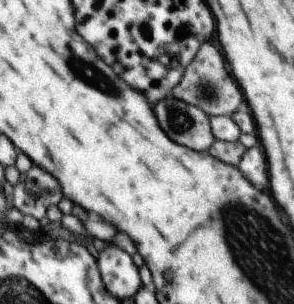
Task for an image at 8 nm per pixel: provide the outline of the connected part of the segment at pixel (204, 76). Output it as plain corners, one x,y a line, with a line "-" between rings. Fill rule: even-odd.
208,42
200,45
199,51
195,53
195,57
191,63
187,65
183,77
171,89
170,96
188,105
196,106
208,117
231,116
238,109
238,105
242,103
242,93
236,87
234,79
228,75
220,51
212,43

